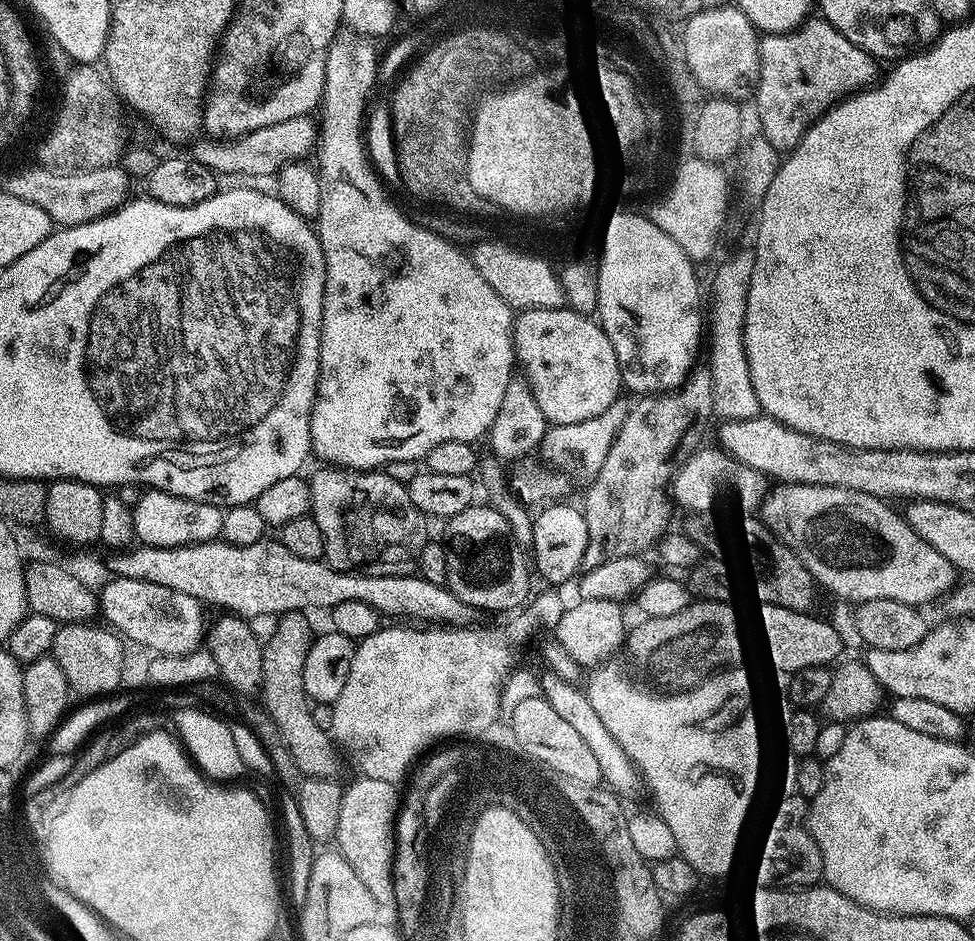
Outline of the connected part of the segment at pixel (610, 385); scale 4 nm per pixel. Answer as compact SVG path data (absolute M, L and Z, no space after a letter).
M567 306L562 308L525 308L515 317L512 326L512 347L515 359L518 361L519 367L520 364L524 367L525 373L523 372L523 375L534 390L534 398L538 402L544 419L548 421L549 425L586 422L586 418L595 418L596 415L602 414L602 410L606 410L606 406L610 406L610 402L614 402L622 395L622 373L620 371L620 363L618 362L618 354L614 354L614 346L610 342L610 338L606 338L606 334L601 330L599 323L591 315L576 312Z

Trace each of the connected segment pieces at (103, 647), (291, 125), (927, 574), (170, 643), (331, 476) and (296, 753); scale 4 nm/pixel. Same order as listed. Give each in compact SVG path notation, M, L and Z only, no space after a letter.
M64 622L54 634L51 656L62 666L66 682L80 698L107 696L121 687L125 641L111 627L99 628L96 622Z
M311 115L299 116L286 122L274 122L274 126L262 126L262 130L248 132L235 138L203 138L197 139L196 145L190 149L192 159L216 173L224 176L268 176L275 177L280 168L286 164L300 162L308 151L318 144L318 128Z
M809 484L775 485L776 489L765 495L758 516L777 536L786 537L787 543L811 570L812 576L824 589L829 588L844 600L863 602L876 599L894 599L915 606L925 606L931 600L939 601L952 591L958 576L952 564L934 550L908 525L891 503L876 496L862 494L858 490L846 490L838 486L810 486Z
M138 578L109 579L109 584L98 592L98 612L125 641L141 644L162 654L186 654L201 647L206 636L205 609L199 600L170 590L166 586L154 586L154 582L142 582Z
M320 466L308 480L310 488L310 515L322 530L323 559L339 572L361 572L379 576L410 576L417 571L420 555L429 543L428 524L423 512L410 502L407 487L394 482L382 470L357 470L339 466Z
M290 611L279 617L276 629L264 647L260 700L274 718L275 725L278 726L286 748L293 755L301 775L306 778L312 776L333 779L340 768L341 753L333 737L322 730L314 720L312 704L302 683L302 667L305 665L305 654L311 641L312 635L305 612Z

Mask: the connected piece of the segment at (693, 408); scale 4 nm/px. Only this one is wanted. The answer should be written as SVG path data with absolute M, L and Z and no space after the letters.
M708 366L700 367L693 367L679 388L641 395L637 399L640 401L629 407L626 422L622 422L622 430L618 430L614 446L610 446L610 454L606 454L606 462L602 462L602 470L598 470L596 477L585 487L588 488L582 503L588 539L585 569L602 566L602 562L614 558L635 556L641 551L639 548L651 549L669 527L669 501L661 487L665 487L674 475L671 460L684 436L714 416L712 370Z

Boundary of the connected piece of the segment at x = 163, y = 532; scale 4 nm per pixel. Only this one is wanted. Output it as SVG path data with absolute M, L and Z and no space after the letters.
M144 490L141 493L140 501L131 505L136 540L141 545L173 548L210 542L219 537L224 509L206 502L187 500L169 492Z

